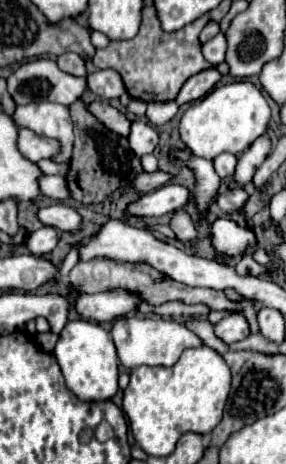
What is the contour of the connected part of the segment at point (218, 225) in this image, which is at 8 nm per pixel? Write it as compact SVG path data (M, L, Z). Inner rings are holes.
M216 218L208 222L212 248L226 258L238 258L246 252L254 252L258 238L252 228L242 226L230 218Z

